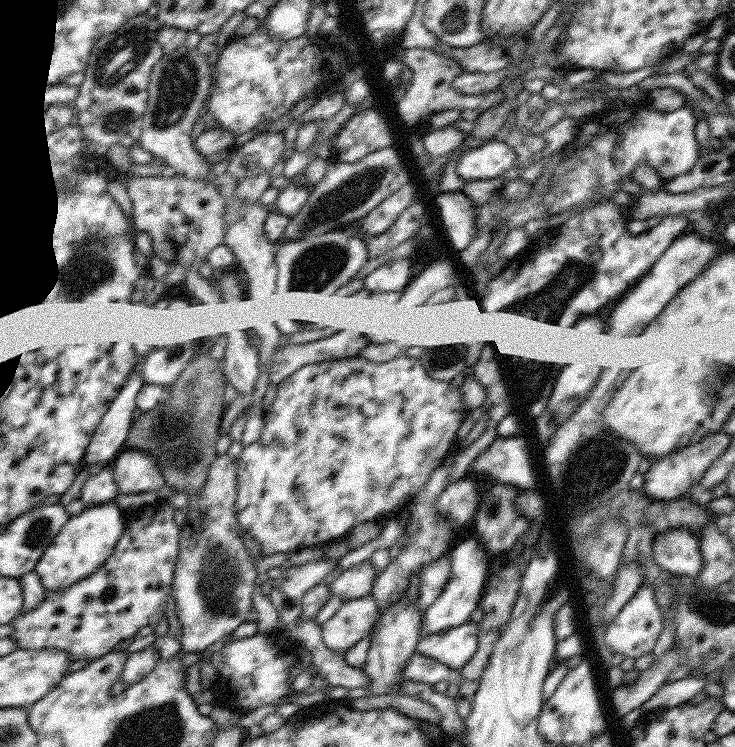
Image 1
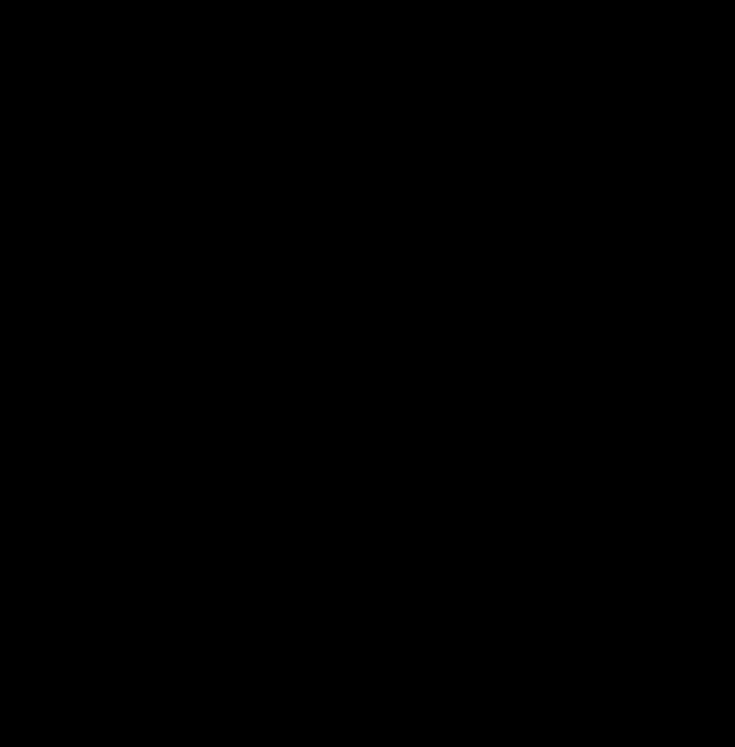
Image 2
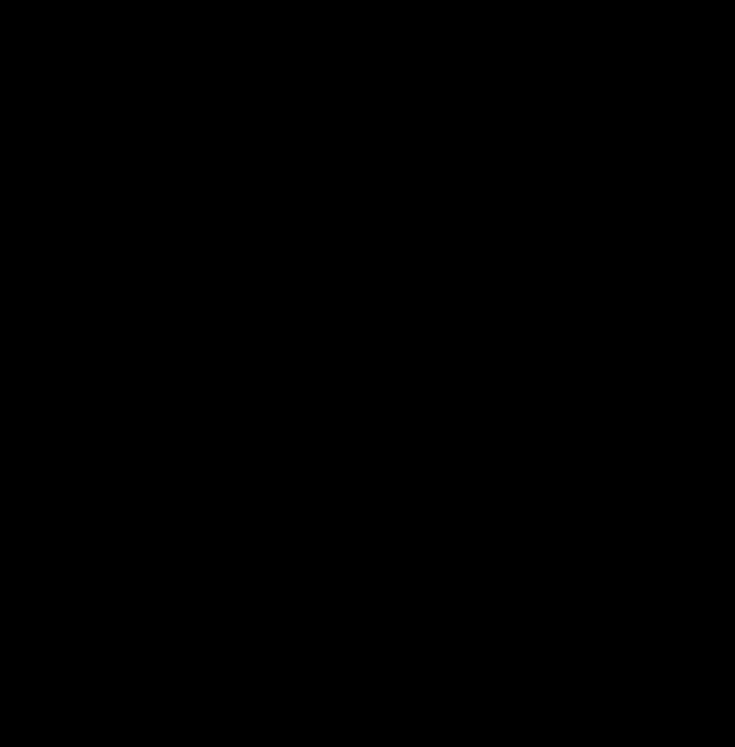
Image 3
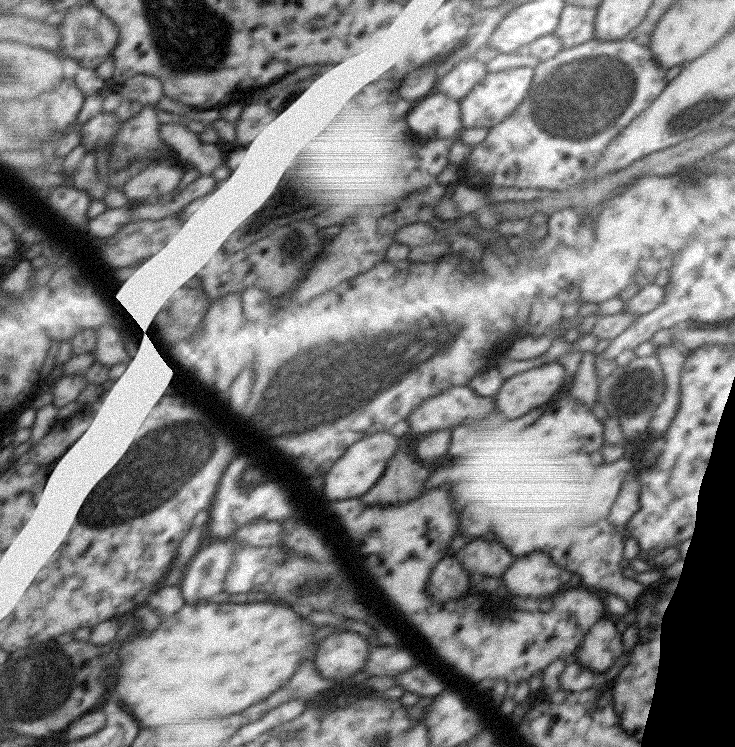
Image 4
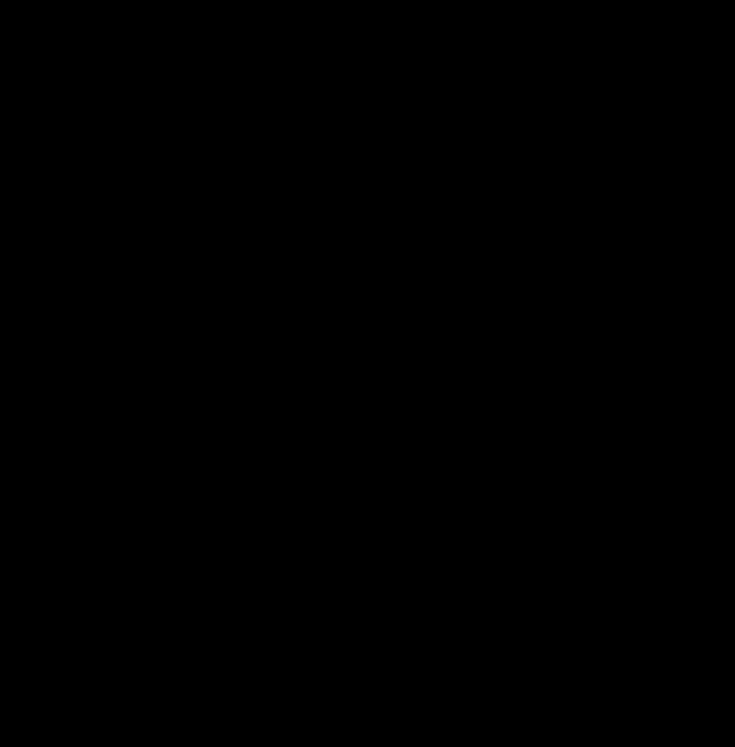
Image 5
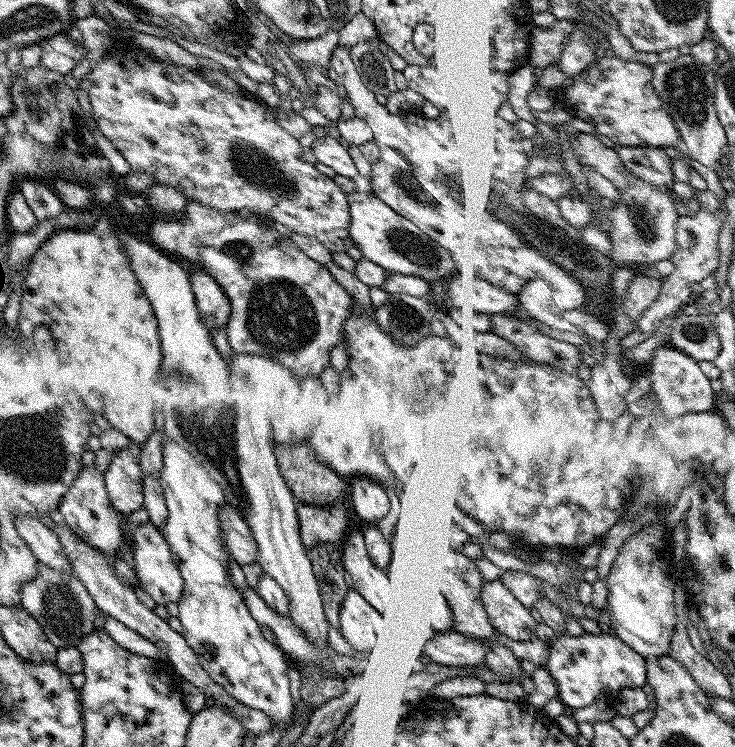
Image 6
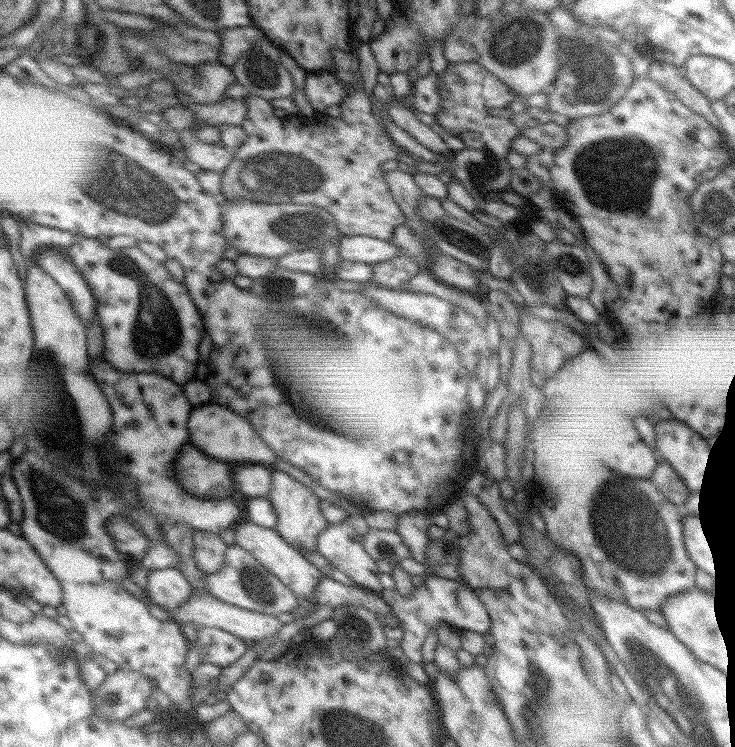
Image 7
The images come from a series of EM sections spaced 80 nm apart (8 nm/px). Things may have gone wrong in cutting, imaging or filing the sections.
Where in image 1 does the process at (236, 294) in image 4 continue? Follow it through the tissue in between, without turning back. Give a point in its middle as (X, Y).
(395, 275)

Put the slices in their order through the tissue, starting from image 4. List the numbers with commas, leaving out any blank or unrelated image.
4, 7, 6, 1

